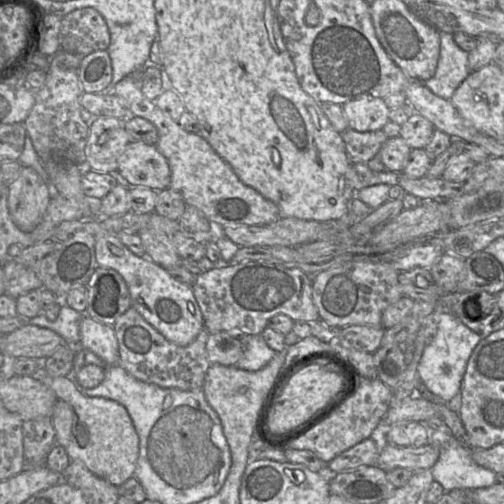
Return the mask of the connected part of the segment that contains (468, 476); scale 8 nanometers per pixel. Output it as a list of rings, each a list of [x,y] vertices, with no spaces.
[[[433,431],[429,433],[429,444],[437,445],[440,449],[439,458],[431,471],[434,480],[440,483],[446,492],[454,489],[485,488],[497,483],[496,473],[478,465],[472,458],[472,450],[452,433]]]

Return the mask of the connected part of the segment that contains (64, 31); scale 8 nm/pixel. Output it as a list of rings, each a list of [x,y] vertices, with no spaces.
[[[92,7],[76,9],[62,18],[59,32],[60,50],[88,55],[106,50],[110,32],[103,16]]]

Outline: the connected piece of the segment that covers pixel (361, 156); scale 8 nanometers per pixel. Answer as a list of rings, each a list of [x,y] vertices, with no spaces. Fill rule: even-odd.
[[[348,128],[342,138],[351,163],[367,163],[377,155],[388,136],[383,130],[358,132]]]

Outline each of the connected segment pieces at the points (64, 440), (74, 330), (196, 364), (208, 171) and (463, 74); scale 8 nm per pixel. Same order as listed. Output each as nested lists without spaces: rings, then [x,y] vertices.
[[[43,365],[37,376],[56,396],[52,424],[56,443],[66,450],[70,460],[81,461],[95,475],[121,486],[134,477],[139,456],[139,437],[126,408],[104,397],[89,397],[69,377],[52,377]]]
[[[62,304],[55,321],[50,321],[45,315],[38,315],[31,318],[29,324],[53,330],[65,340],[68,346],[74,346],[76,349],[81,347],[79,327],[84,314]]]
[[[132,306],[117,319],[113,328],[119,345],[119,364],[133,377],[163,388],[203,389],[210,367],[206,351],[210,333],[206,329],[188,345],[180,346],[167,340]]]
[[[130,75],[125,76],[114,87],[113,93],[123,98],[128,109],[134,116],[139,116],[153,123],[158,130],[156,147],[166,157],[171,169],[169,188],[180,193],[186,205],[194,206],[200,210],[215,227],[262,225],[269,224],[280,218],[278,206],[265,198],[254,188],[244,184],[236,175],[232,167],[212,148],[209,142],[200,134],[184,130],[177,121],[173,120],[156,106],[154,101],[146,98],[141,89],[136,86]]]
[[[440,34],[440,52],[435,74],[424,84],[435,95],[450,100],[455,90],[470,74],[468,52],[454,41],[453,35]]]

